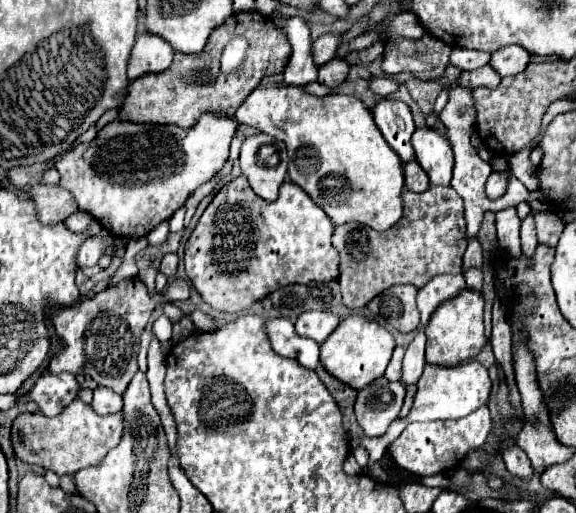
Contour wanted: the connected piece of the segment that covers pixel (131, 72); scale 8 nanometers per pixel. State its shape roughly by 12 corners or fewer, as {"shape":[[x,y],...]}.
{"shape":[[140,30],[128,62],[128,78],[162,72],[174,50]]}

